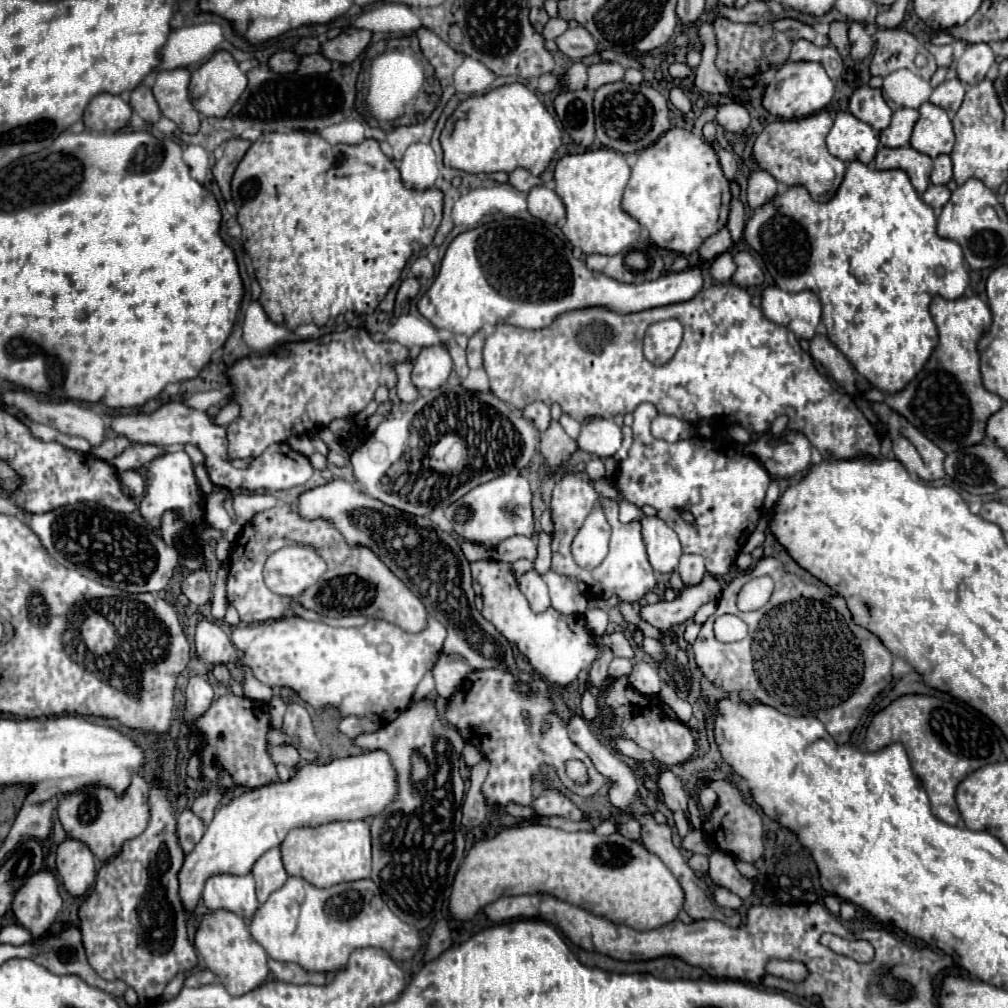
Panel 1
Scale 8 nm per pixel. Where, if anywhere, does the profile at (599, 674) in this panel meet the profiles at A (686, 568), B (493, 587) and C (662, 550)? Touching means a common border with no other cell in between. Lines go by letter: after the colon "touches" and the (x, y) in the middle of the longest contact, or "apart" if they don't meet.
A: apart
B: touches (594, 659)
C: apart

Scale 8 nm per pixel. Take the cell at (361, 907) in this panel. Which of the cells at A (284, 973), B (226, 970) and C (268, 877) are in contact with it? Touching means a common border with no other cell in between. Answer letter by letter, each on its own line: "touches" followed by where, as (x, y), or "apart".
A: touches (299, 965)
B: touches (256, 940)
C: touches (275, 890)

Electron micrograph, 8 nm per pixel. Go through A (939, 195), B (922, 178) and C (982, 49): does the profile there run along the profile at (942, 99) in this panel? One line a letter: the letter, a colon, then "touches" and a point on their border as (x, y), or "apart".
A: apart
B: apart
C: touches (960, 80)

